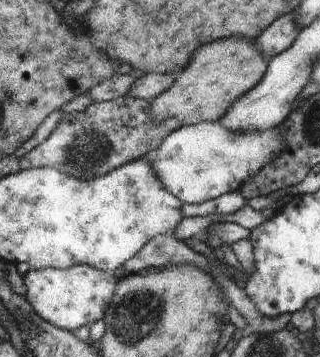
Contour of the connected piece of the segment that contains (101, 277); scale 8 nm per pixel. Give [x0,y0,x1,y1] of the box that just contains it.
[23,265,117,332]

